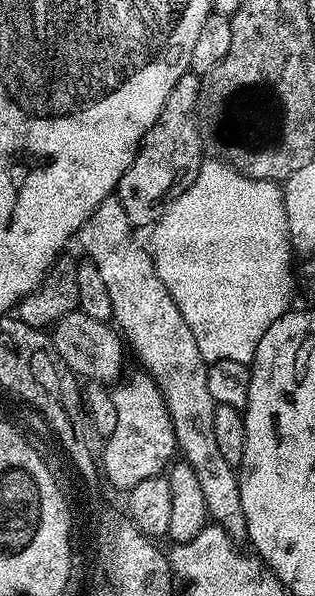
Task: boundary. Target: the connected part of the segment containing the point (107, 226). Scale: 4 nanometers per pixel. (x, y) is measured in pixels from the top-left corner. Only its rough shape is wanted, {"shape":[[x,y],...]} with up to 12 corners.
{"shape":[[116,197],[81,226],[209,519],[244,540],[209,368]]}

